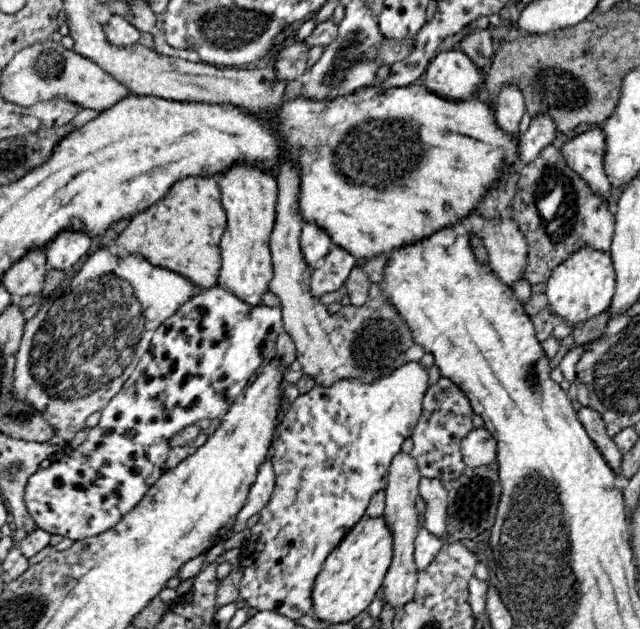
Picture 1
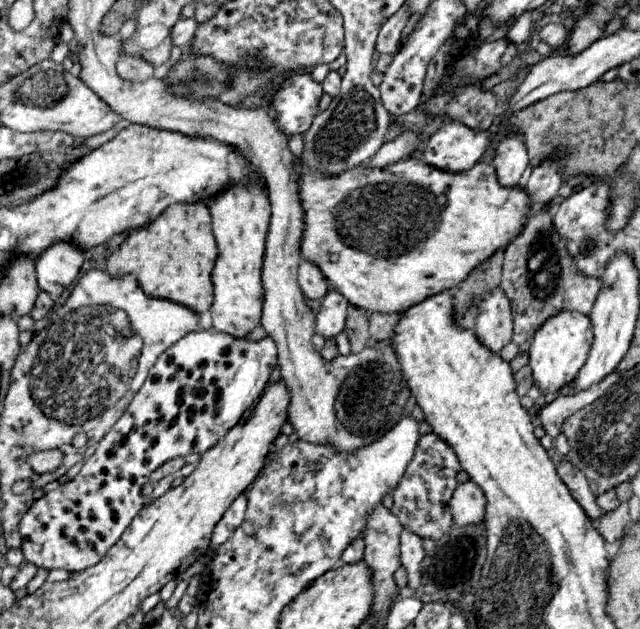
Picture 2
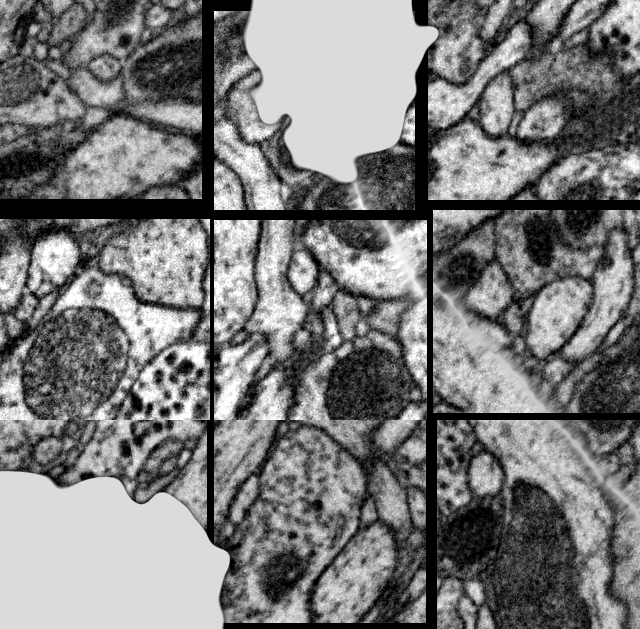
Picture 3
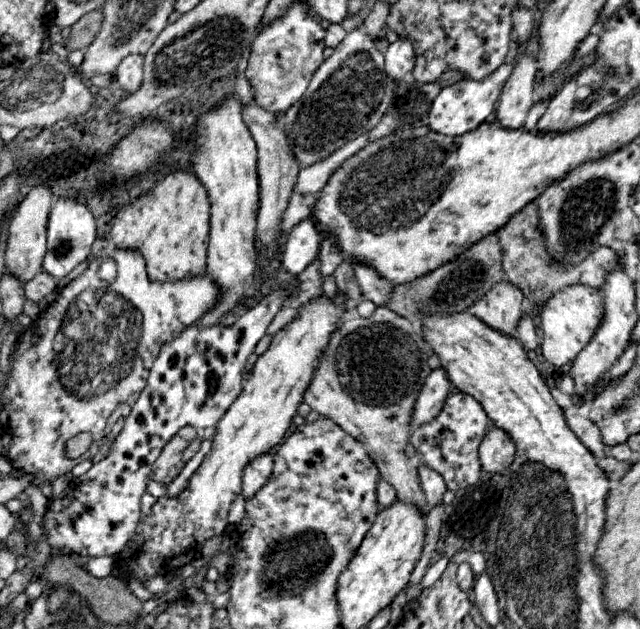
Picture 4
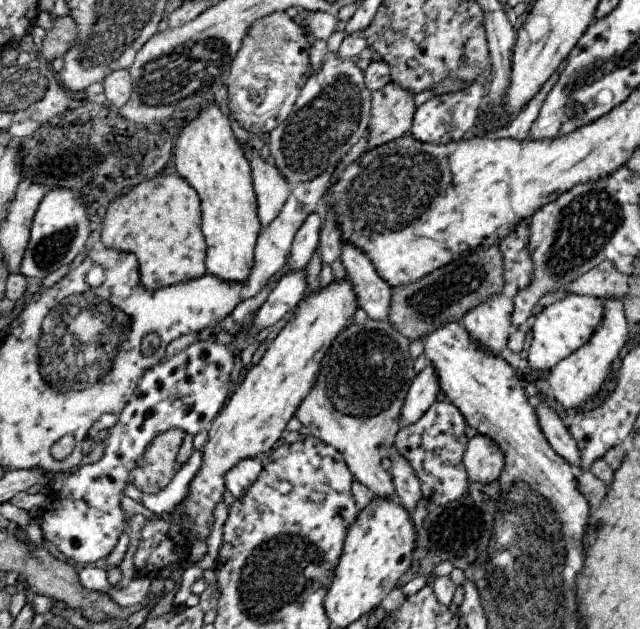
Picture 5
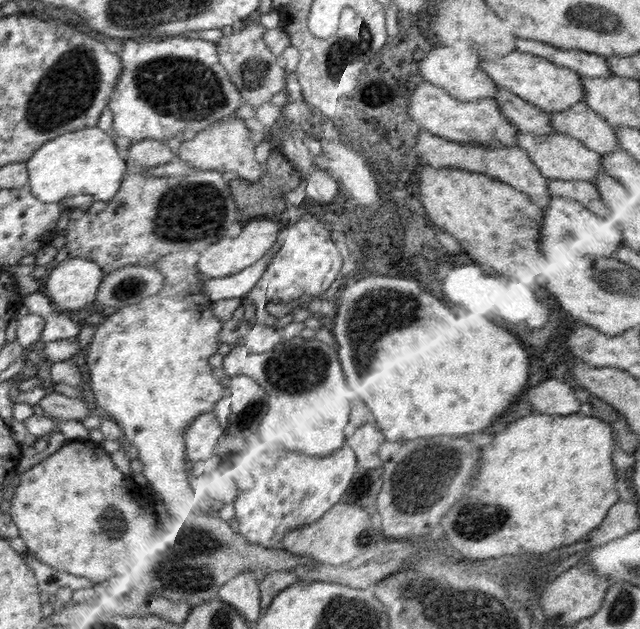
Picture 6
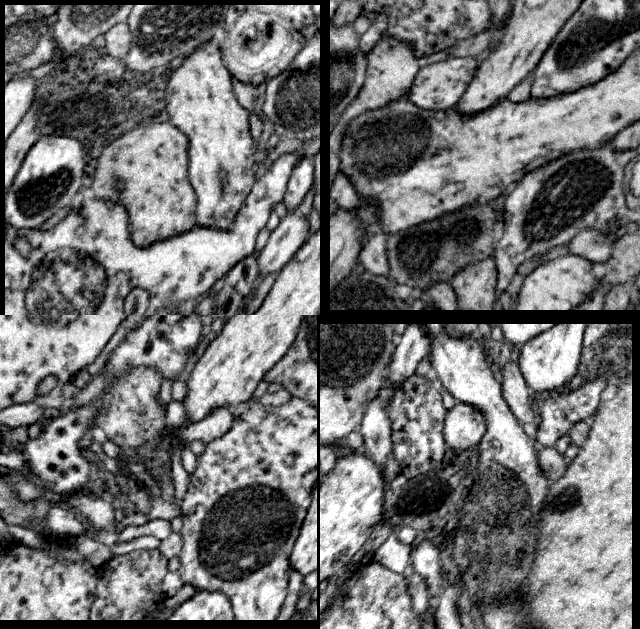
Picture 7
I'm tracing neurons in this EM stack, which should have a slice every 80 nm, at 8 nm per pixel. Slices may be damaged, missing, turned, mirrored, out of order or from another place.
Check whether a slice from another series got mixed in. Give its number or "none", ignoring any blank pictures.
6

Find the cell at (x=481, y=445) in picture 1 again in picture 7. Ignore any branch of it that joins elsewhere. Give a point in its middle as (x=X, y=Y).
(x=464, y=427)

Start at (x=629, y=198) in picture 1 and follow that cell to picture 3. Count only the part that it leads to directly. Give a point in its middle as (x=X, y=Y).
(x=613, y=282)

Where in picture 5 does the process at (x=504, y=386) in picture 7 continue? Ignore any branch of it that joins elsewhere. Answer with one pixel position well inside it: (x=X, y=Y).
(x=557, y=436)

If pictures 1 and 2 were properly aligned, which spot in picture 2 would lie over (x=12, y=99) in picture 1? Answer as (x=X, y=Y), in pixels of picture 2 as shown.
(x=11, y=122)

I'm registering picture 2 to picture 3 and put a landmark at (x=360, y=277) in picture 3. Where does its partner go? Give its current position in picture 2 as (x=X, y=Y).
(x=370, y=288)

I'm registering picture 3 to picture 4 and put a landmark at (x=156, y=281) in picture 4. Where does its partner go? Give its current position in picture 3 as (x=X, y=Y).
(x=147, y=302)

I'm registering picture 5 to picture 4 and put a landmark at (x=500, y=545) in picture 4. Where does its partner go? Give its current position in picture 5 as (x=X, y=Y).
(x=486, y=569)

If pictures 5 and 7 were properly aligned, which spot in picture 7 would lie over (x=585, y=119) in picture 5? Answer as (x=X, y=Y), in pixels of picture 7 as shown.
(x=579, y=87)

